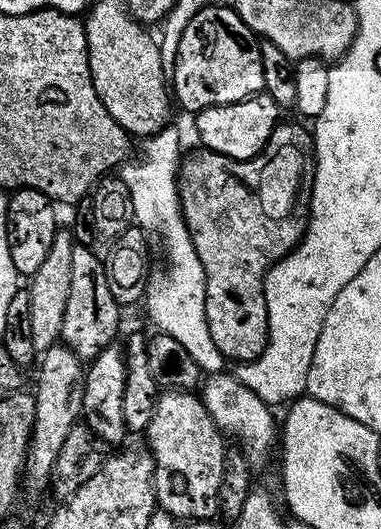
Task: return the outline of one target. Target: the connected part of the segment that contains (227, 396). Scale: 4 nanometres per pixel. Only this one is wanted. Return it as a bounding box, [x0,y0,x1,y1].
[199,370,279,468]

